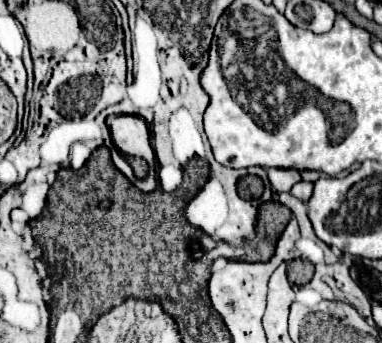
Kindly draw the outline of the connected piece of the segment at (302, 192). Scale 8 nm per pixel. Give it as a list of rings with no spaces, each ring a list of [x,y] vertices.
[[[299,182],[299,184],[293,186],[291,194],[293,194],[295,198],[299,198],[301,202],[309,202],[309,198],[311,198],[311,190],[313,190],[313,184],[309,184],[309,182]]]

